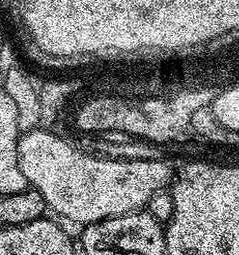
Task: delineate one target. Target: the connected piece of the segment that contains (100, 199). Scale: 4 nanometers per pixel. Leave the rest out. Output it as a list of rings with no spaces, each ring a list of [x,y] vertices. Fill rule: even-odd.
[[[44,130],[23,132],[19,137],[17,162],[21,166],[21,174],[25,174],[28,185],[35,188],[41,198],[45,198],[48,209],[64,221],[72,220],[78,226],[86,226],[146,209],[149,198],[164,191],[172,183],[173,168],[171,172],[171,164],[167,160],[110,160],[107,156],[90,156],[81,149],[59,138],[57,134]]]

